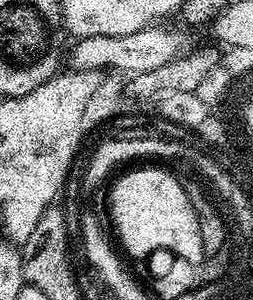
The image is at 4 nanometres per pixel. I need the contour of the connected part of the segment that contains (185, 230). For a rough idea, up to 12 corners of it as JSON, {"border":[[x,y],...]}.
{"border":[[131,170],[111,190],[120,244],[139,260],[199,259],[180,179]]}

